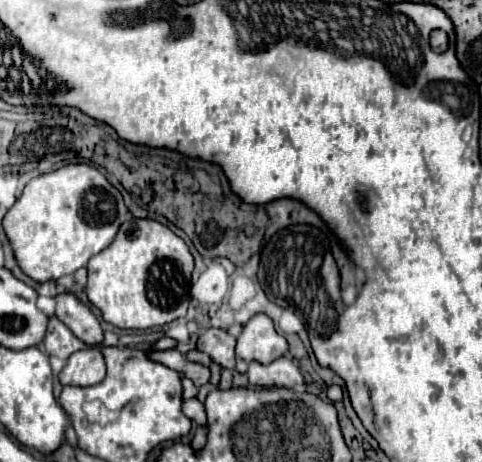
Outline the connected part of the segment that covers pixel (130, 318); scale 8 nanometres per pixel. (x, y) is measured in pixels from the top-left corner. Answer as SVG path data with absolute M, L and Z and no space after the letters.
M148 219L126 221L114 241L102 251L90 257L88 263L88 283L86 295L88 301L102 311L106 323L112 323L118 329L150 329L172 323L186 315L190 303L190 273L194 269L194 259L188 245L172 233L166 225Z

